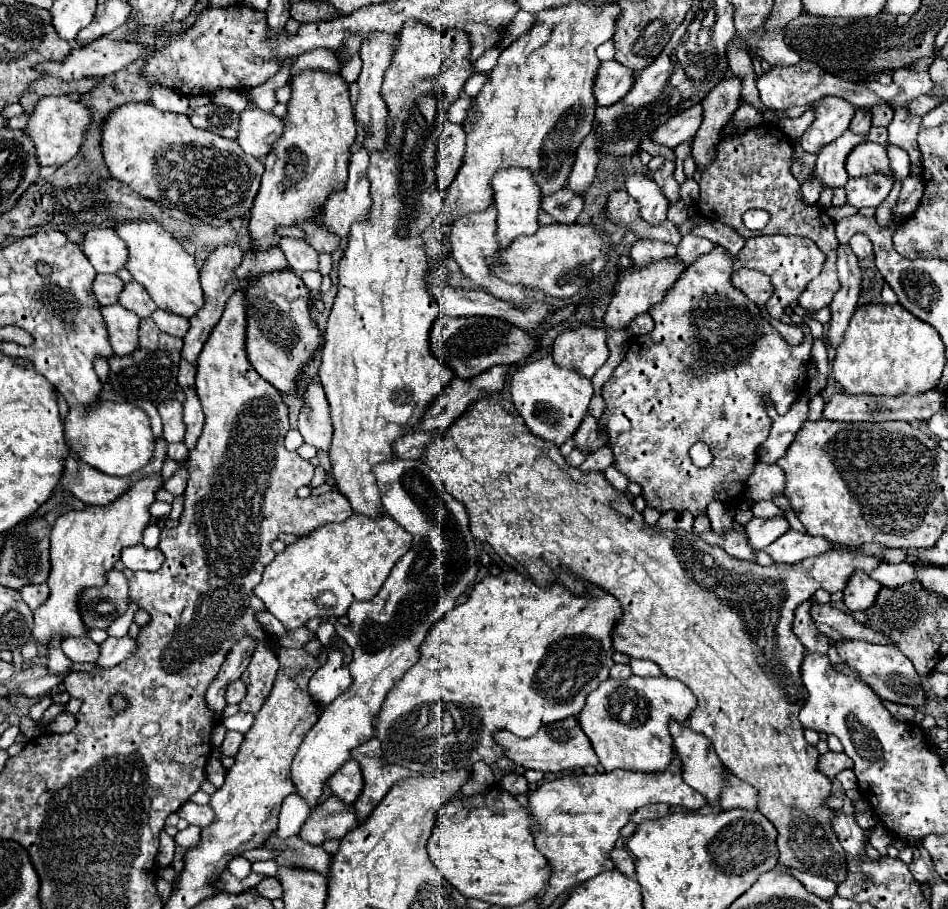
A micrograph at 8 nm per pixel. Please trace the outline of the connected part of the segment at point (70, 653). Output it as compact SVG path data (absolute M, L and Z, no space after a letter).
M67 637L63 639L61 649L73 663L91 663L99 655L99 645L87 637Z

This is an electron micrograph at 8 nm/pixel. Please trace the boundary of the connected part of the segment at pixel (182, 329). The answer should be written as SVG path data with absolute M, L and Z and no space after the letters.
M157 309L151 315L151 319L155 321L155 325L161 331L165 331L165 333L169 333L173 337L185 337L185 333L189 329L189 321L187 319L183 319L181 315L171 315L169 311L163 311L163 309Z

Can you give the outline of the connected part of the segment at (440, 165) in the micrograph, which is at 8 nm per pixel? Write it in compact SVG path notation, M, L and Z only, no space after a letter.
M445 120L440 123L441 135L435 152L435 173L439 189L447 189L455 179L465 152L466 134L462 125Z

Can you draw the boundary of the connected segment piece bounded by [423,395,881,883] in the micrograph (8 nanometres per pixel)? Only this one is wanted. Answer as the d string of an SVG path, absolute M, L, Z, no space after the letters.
M485 395L483 399L479 399L477 403L469 405L469 409L457 419L451 423L451 427L443 433L439 433L437 437L433 437L427 447L425 447L425 457L423 461L441 475L441 481L445 483L447 491L465 505L467 509L467 515L469 515L469 529L473 533L473 537L481 539L481 541L487 541L495 553L513 569L517 569L521 575L525 577L531 577L537 585L545 585L549 583L551 579L559 577L559 581L563 585L567 585L573 593L581 595L583 593L583 585L575 581L575 577L569 575L569 571L573 575L579 575L583 577L585 581L605 589L607 593L611 593L615 599L619 599L621 607L623 607L623 617L621 621L617 623L615 631L613 631L613 639L615 639L615 649L621 651L621 653L627 653L629 657L635 657L635 659L649 659L649 661L655 661L661 671L667 675L667 677L675 677L679 681L683 681L691 691L693 695L697 697L697 707L695 711L691 713L691 719L689 719L689 727L697 733L703 733L711 739L719 759L723 761L723 765L733 773L737 775L739 779L743 779L745 783L753 785L757 789L757 799L759 799L759 805L757 809L775 825L775 829L779 831L777 835L777 847L779 847L779 865L783 867L789 867L789 869L797 869L797 871L803 871L803 873L811 873L811 875L819 875L819 877L827 877L835 883L841 883L847 875L847 859L845 859L845 851L831 827L831 819L835 815L835 809L827 807L825 801L831 797L831 779L827 775L823 775L817 767L819 767L819 751L809 745L803 737L803 725L799 723L797 715L805 703L805 697L807 697L807 691L803 687L803 681L801 681L801 663L805 659L805 647L801 645L801 641L797 639L797 635L793 633L793 611L799 603L803 603L805 599L813 597L813 593L817 589L825 589L829 593L835 593L835 591L841 591L847 583L847 579L851 577L851 573L855 569L863 569L863 571L871 571L875 567L881 565L881 559L877 557L867 557L867 555L851 555L851 553L837 553L837 551L829 551L825 555L817 555L817 557L809 557L809 559L803 559L801 563L795 563L795 565L771 565L771 567L761 567L761 565L755 565L755 563L747 563L747 561L737 561L733 557L729 557L723 549L717 549L717 547L711 547L707 545L705 541L701 541L699 537L695 537L693 533L687 533L687 531L681 531L681 529L659 529L659 527L651 527L647 523L643 523L643 515L635 511L633 503L627 499L627 495L619 489L615 489L603 471L589 471L589 473L583 473L581 469L577 467L571 467L567 465L567 459L561 455L559 447L555 447L555 443L547 443L545 439L537 439L535 435L531 435L531 431L527 431L527 425L523 423L521 415L517 413L515 405L511 401L505 401L505 399L497 399L497 397L491 397L491 395Z

